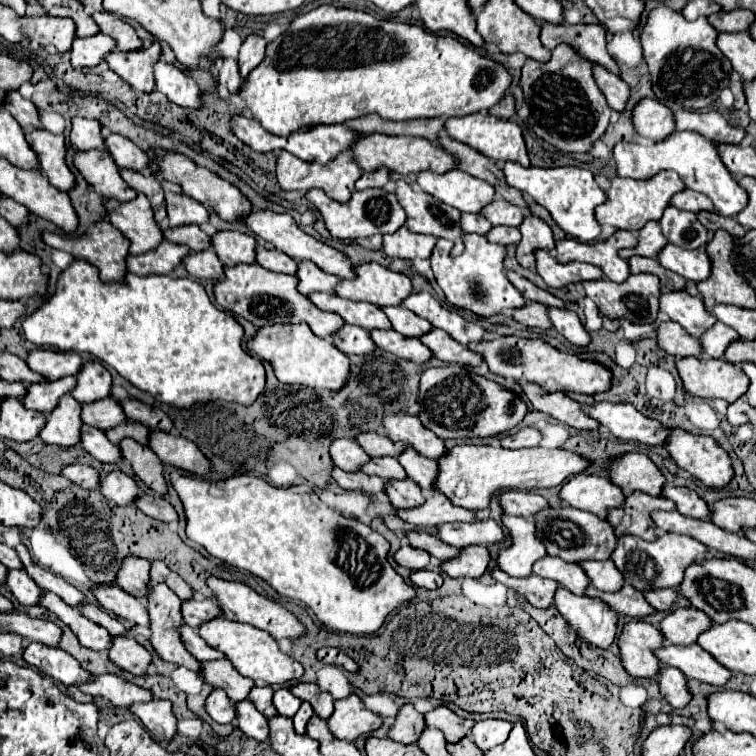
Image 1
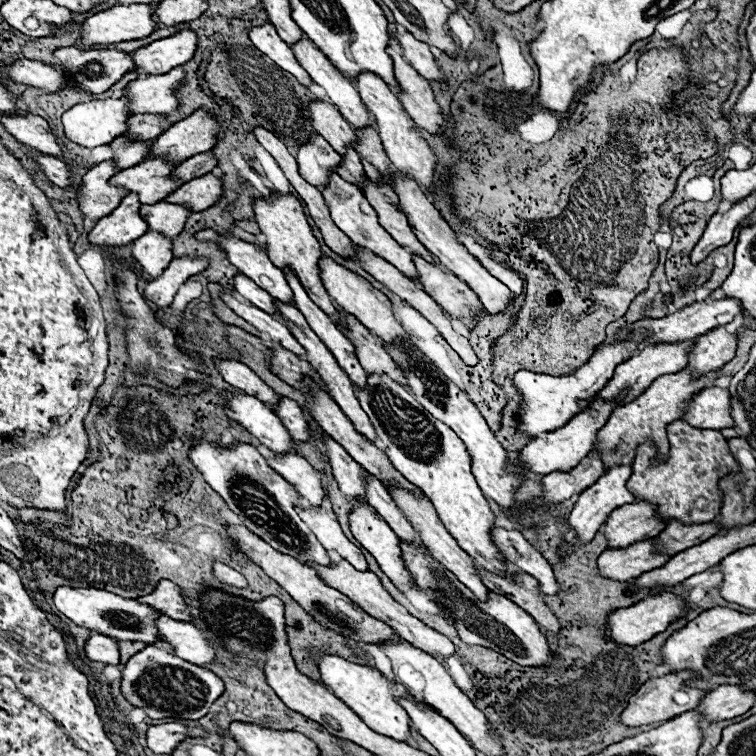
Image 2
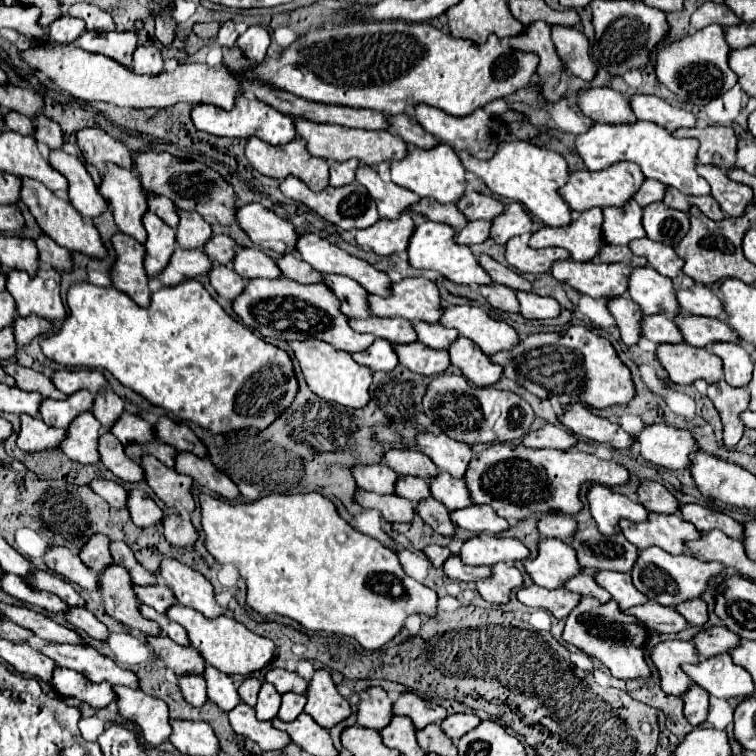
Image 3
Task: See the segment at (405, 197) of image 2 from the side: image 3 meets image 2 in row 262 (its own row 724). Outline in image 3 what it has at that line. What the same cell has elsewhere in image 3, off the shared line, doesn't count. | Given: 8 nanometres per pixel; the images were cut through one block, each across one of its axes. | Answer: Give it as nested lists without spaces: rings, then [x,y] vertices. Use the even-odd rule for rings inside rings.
[[[450,714],[450,718],[446,718],[446,722],[442,722],[442,730],[446,730],[446,734],[458,742],[464,734],[468,734],[470,730],[474,730],[482,720],[474,714]]]

